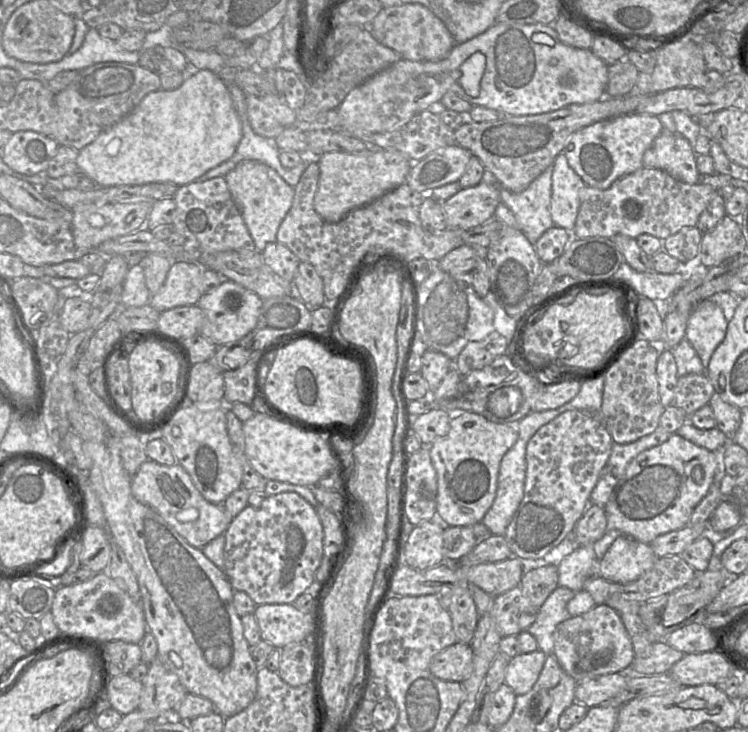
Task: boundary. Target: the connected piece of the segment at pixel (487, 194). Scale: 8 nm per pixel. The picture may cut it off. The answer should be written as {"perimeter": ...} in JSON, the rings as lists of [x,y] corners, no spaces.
{"perimeter":[[[480,182],[442,202],[448,228],[469,230],[493,219],[501,203],[500,187]]]}

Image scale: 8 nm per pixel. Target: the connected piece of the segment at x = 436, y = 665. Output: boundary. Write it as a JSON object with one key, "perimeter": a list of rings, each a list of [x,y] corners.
{"perimeter":[[[457,642],[442,649],[431,659],[429,669],[439,679],[462,683],[473,671],[470,644]]]}

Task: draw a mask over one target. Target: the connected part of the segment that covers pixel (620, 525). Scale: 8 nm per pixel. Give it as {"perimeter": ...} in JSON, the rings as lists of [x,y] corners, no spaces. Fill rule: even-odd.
{"perimeter":[[[674,433],[664,443],[644,450],[628,464],[604,505],[607,531],[618,530],[650,544],[656,537],[688,525],[694,508],[715,481],[720,453]]]}

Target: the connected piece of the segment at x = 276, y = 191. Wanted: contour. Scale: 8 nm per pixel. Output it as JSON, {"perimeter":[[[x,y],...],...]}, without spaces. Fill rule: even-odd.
{"perimeter":[[[243,160],[224,176],[234,201],[239,206],[244,222],[257,251],[276,241],[279,226],[290,210],[295,196],[290,186],[268,165],[256,160]]]}

